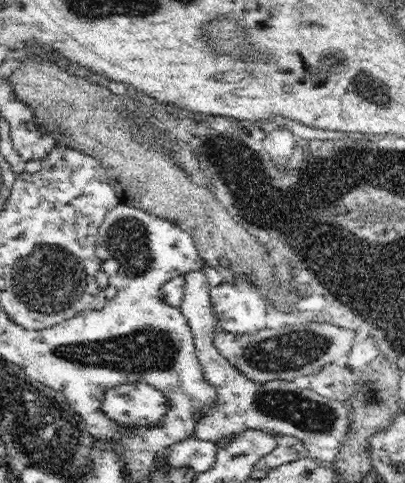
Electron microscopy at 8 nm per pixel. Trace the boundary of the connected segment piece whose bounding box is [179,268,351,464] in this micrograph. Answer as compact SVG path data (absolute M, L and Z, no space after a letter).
M202 268L190 270L184 278L184 295L179 308L193 333L204 379L217 393L217 410L197 422L193 436L216 443L224 436L240 434L246 429L268 431L274 436L292 435L304 443L308 457L324 464L334 462L350 430L351 410L347 403L322 397L311 388L300 389L294 382L270 380L260 384L242 375L215 348L215 335L223 329L218 326L218 317L210 304L212 286L205 272Z

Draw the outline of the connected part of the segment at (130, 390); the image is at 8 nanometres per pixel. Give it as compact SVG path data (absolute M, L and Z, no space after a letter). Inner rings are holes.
M144 382L123 383L106 391L102 409L122 427L155 425L170 408L166 395Z

